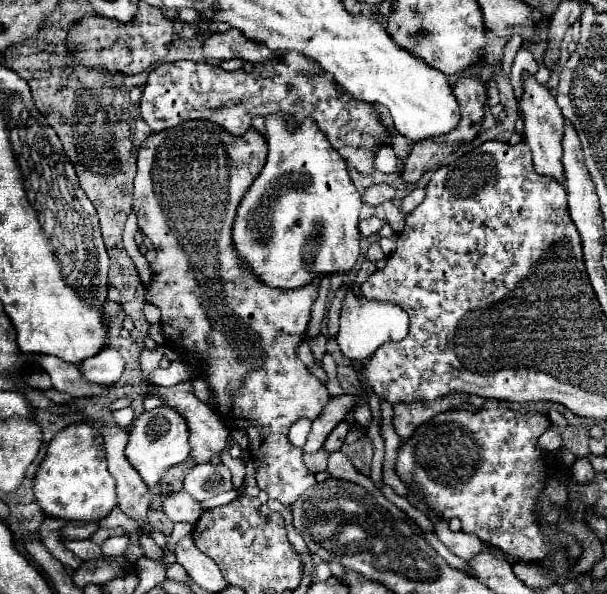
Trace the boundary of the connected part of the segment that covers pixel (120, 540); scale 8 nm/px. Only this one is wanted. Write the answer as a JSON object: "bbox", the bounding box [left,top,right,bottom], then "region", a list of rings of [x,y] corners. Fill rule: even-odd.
{"bbox":[101,536,129,557],"region":[[[112,536],[101,545],[101,551],[104,556],[118,557],[123,556],[129,544],[127,536]]]}

